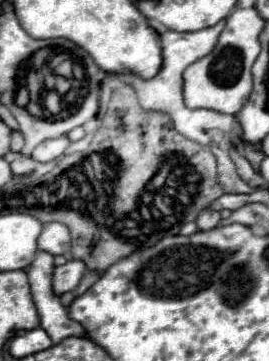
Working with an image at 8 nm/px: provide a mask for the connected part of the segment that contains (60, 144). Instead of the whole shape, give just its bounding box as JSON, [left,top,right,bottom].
[33,137,69,163]

